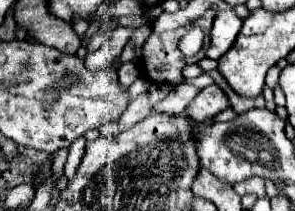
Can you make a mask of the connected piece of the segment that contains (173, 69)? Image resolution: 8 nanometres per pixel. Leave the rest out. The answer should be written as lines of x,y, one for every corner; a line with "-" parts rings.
180,27
176,31
150,35
142,51
142,65
148,79
152,79
154,83
178,83
182,79
182,67
188,63
198,63
204,57
202,53
186,57
178,49
178,41
184,33
186,29

